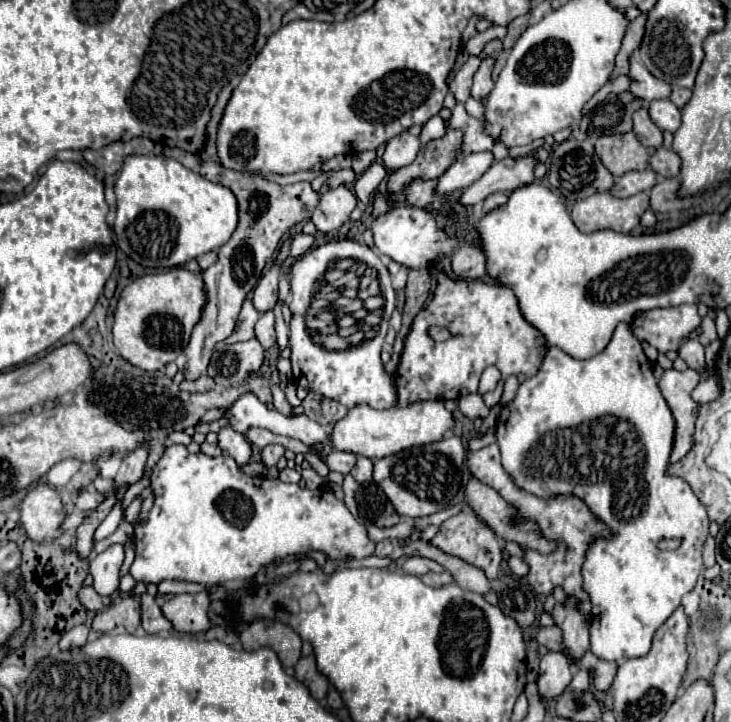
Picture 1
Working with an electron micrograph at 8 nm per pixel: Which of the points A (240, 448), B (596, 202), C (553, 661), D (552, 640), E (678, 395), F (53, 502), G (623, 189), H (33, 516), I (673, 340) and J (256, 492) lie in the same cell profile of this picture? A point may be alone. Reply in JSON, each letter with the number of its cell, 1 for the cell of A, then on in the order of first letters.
{"A":1,"B":2,"C":3,"D":4,"E":5,"F":6,"G":7,"H":6,"I":8,"J":9}

